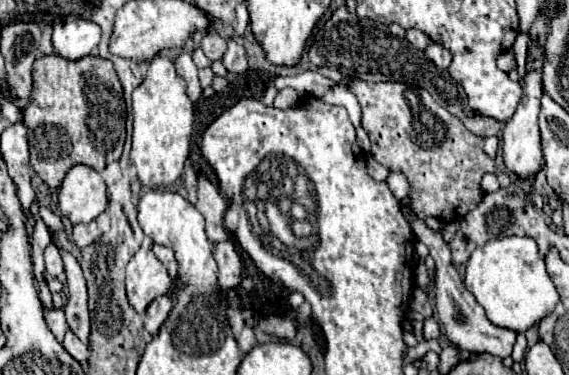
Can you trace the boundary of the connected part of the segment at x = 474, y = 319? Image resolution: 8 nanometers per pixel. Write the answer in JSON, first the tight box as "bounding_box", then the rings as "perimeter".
{"bounding_box":[385,171,517,359],"perimeter":[[[389,171],[389,177],[385,179],[385,183],[389,185],[393,197],[399,201],[401,213],[405,215],[405,219],[407,219],[407,223],[411,225],[413,233],[417,235],[417,239],[419,239],[421,243],[427,245],[429,255],[435,259],[434,285],[435,301],[437,301],[437,317],[439,317],[439,323],[443,323],[443,329],[445,329],[445,333],[447,333],[447,339],[449,339],[451,343],[455,343],[459,349],[469,351],[469,353],[491,353],[491,355],[497,355],[497,357],[501,357],[501,359],[511,357],[511,351],[513,351],[517,333],[493,325],[493,323],[485,317],[483,307],[481,307],[481,305],[475,301],[475,297],[465,289],[465,285],[463,285],[463,281],[461,281],[457,269],[455,269],[453,263],[451,263],[449,245],[443,241],[441,233],[429,229],[423,219],[417,219],[417,215],[413,215],[411,203],[405,203],[405,199],[409,197],[409,181],[405,179],[405,175],[401,175],[399,171]]]}

